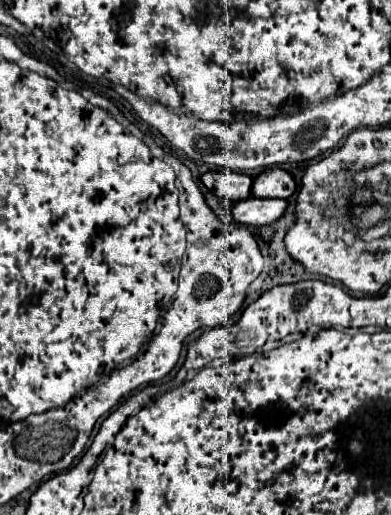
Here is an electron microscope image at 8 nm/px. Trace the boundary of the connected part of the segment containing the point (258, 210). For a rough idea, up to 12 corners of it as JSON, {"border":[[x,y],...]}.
{"border":[[286,200],[228,202],[238,224],[266,226],[284,214]]}

